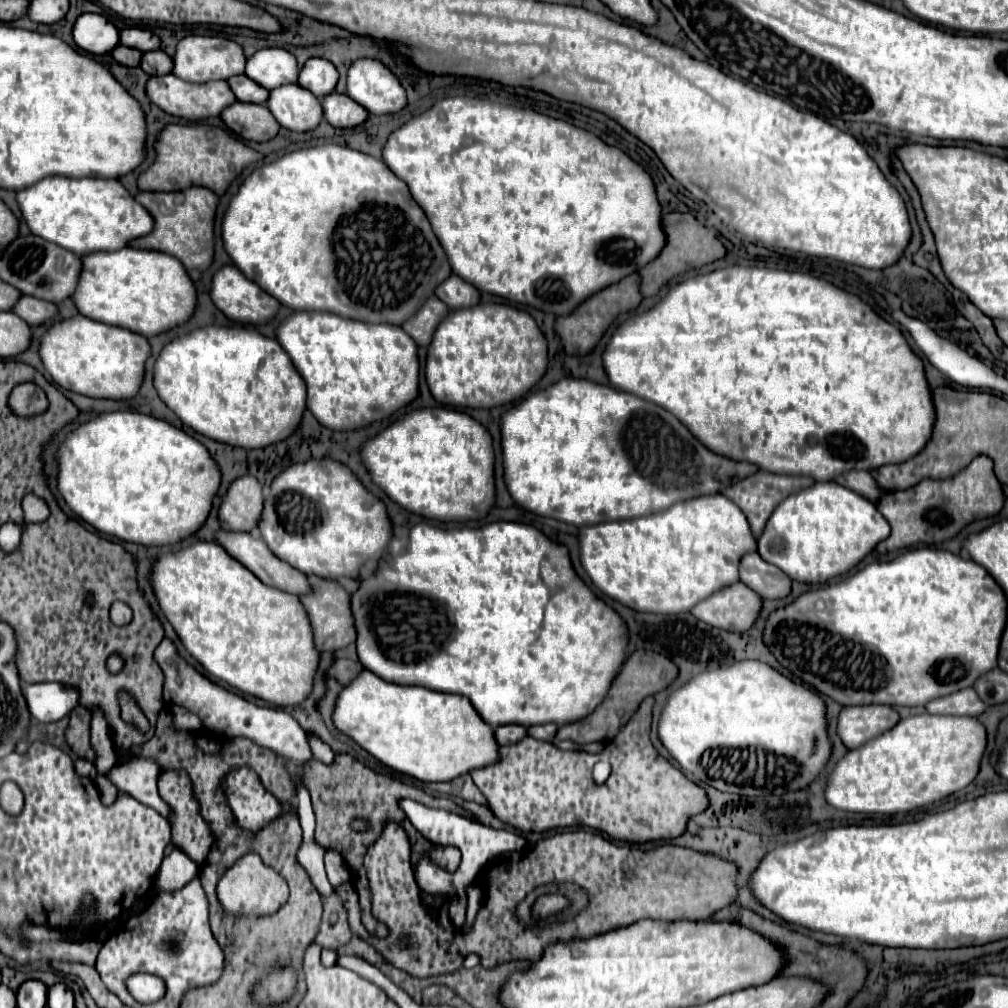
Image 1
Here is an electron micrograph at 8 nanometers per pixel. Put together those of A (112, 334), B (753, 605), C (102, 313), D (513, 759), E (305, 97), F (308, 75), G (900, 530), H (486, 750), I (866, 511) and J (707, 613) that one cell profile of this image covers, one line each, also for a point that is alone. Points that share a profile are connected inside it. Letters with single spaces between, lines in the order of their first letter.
A
B J
C
D
E
F
G
H
I

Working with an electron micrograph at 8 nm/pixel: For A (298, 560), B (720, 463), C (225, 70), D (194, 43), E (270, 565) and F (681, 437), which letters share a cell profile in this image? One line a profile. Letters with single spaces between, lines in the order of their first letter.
A
B F
C D
E

